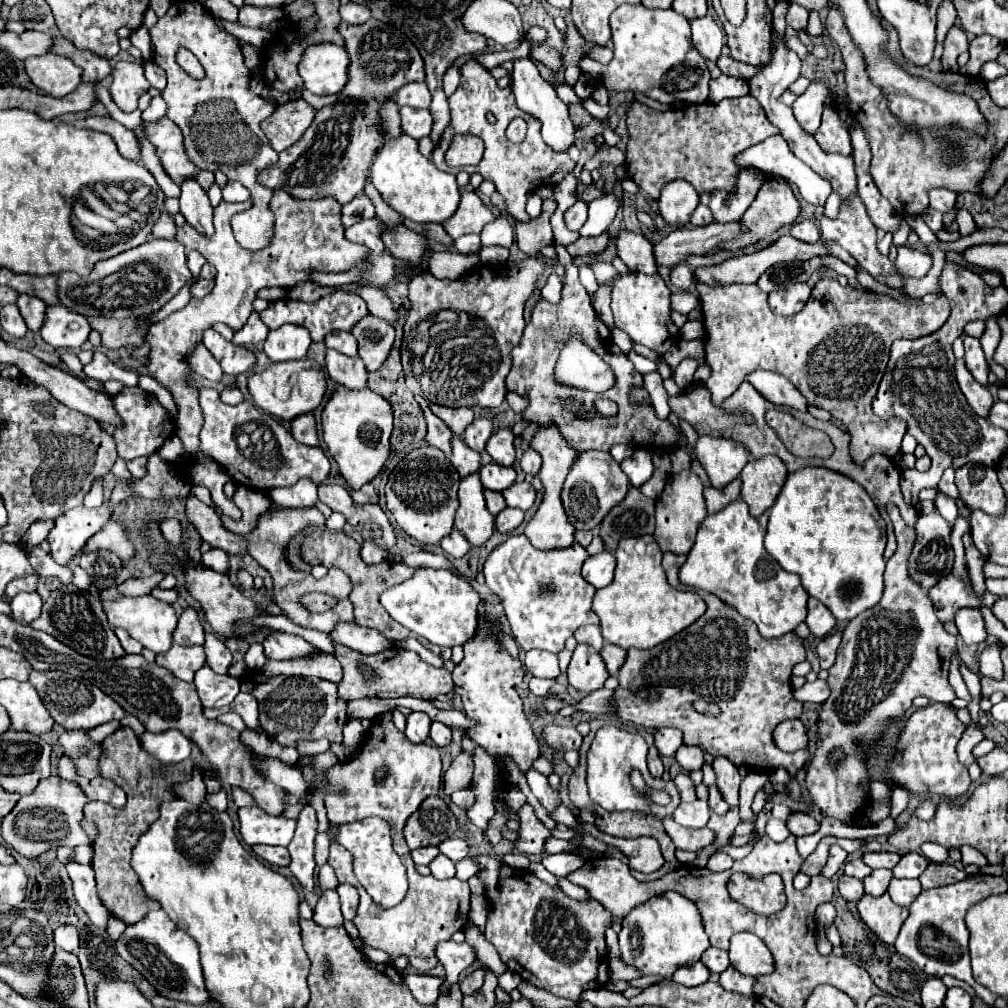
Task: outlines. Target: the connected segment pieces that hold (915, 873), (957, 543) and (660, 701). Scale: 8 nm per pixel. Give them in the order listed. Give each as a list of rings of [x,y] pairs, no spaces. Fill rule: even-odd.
[[[907,852],[901,856],[899,864],[893,868],[895,878],[919,878],[927,868],[929,860],[919,852]]]
[[[959,514],[951,531],[951,546],[955,556],[953,567],[947,576],[943,576],[943,580],[939,580],[939,584],[935,584],[935,588],[929,590],[929,596],[935,604],[935,614],[941,622],[953,620],[959,608],[981,608],[983,604],[991,608],[997,600],[997,596],[989,594],[987,590],[981,598],[975,596],[968,578],[965,548],[961,542],[963,532],[969,532],[969,522]]]
[[[705,594],[707,612],[695,620],[691,626],[669,638],[667,642],[651,648],[651,650],[639,650],[631,648],[627,654],[625,664],[619,670],[619,686],[615,688],[615,714],[623,722],[633,722],[645,728],[663,728],[673,726],[683,732],[683,744],[689,746],[701,746],[711,756],[727,756],[737,766],[745,764],[751,770],[759,772],[773,772],[775,768],[787,768],[791,776],[795,776],[797,770],[801,770],[807,760],[809,752],[783,752],[775,746],[773,730],[781,720],[787,718],[799,718],[803,712],[803,702],[793,698],[793,686],[791,686],[791,670],[795,664],[805,660],[805,646],[801,638],[795,632],[789,632],[781,638],[765,640],[757,626],[741,618],[741,614],[721,602],[713,594]],[[697,700],[713,702],[719,706],[719,714],[701,714],[693,708]]]

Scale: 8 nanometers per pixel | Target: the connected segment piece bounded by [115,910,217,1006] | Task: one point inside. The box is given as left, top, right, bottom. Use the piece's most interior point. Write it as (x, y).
(156, 947)

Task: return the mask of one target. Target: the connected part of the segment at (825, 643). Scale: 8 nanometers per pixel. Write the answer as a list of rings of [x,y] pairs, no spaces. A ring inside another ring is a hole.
[[[833,632],[817,644],[817,654],[821,658],[821,668],[831,668],[835,664],[835,652],[839,648],[839,642],[841,642],[841,634]]]

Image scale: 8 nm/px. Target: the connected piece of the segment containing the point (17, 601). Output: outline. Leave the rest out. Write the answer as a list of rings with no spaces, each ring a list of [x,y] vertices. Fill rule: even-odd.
[[[19,592],[9,602],[9,606],[11,606],[11,612],[13,612],[13,618],[15,620],[25,622],[25,624],[31,624],[35,618],[39,618],[43,600],[35,592]]]

